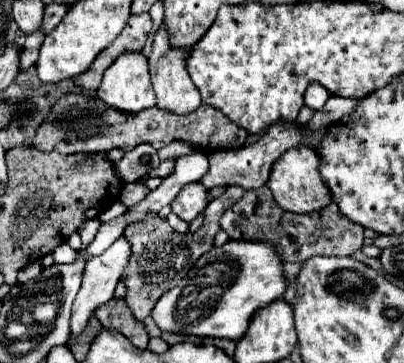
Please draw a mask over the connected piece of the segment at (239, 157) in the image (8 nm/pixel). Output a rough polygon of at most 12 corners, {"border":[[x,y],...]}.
{"border":[[276,123],[258,143],[210,151],[206,189],[258,189],[274,161],[302,145],[302,125]]}

